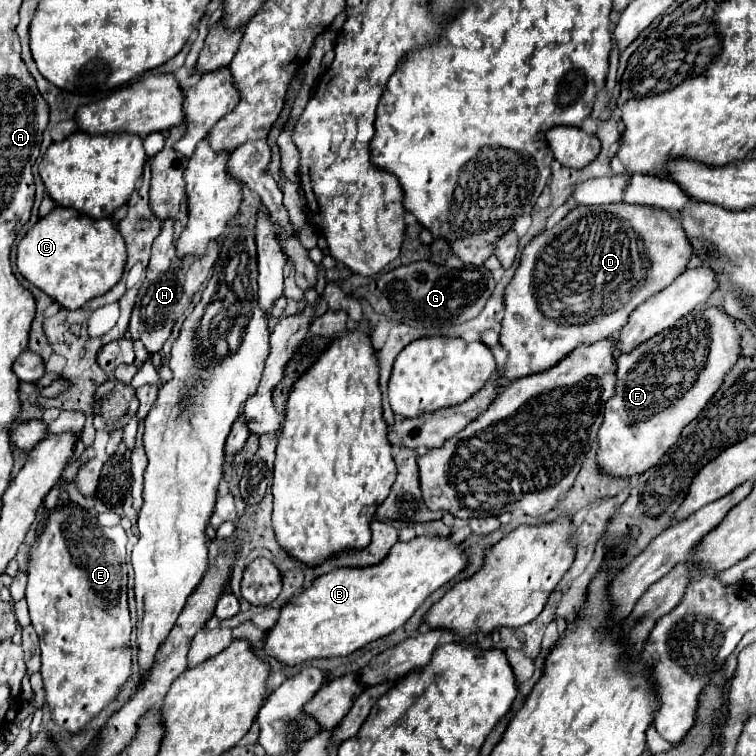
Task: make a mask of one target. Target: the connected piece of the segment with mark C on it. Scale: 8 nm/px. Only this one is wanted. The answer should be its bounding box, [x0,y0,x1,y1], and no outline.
[17,205,127,309]

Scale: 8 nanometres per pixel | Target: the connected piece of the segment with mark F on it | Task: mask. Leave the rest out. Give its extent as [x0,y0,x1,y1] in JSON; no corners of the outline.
[597,307,741,477]

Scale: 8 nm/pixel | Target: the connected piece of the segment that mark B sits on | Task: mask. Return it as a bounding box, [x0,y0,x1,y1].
[263,537,467,667]

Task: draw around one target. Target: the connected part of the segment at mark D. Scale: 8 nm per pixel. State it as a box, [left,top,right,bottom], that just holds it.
[501,203,693,385]

